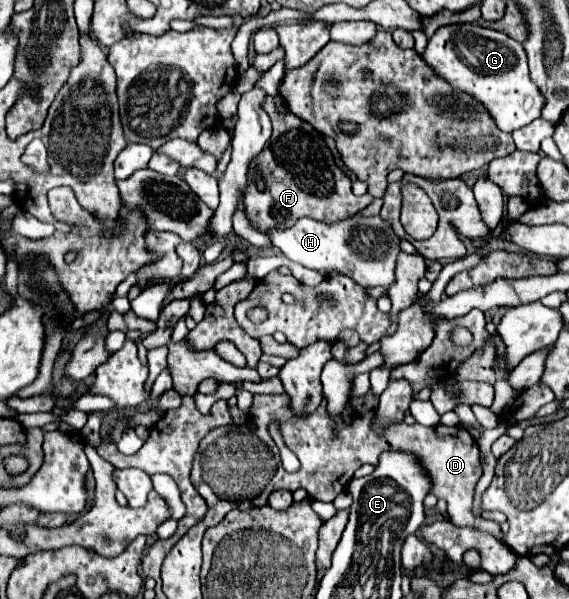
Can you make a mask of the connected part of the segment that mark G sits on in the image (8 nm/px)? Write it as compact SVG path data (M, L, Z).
M477 22L441 26L429 38L423 60L451 88L475 98L489 112L495 126L503 132L515 132L517 128L527 126L527 122L539 118L543 96L527 78L529 68L525 48L507 34L485 28Z

